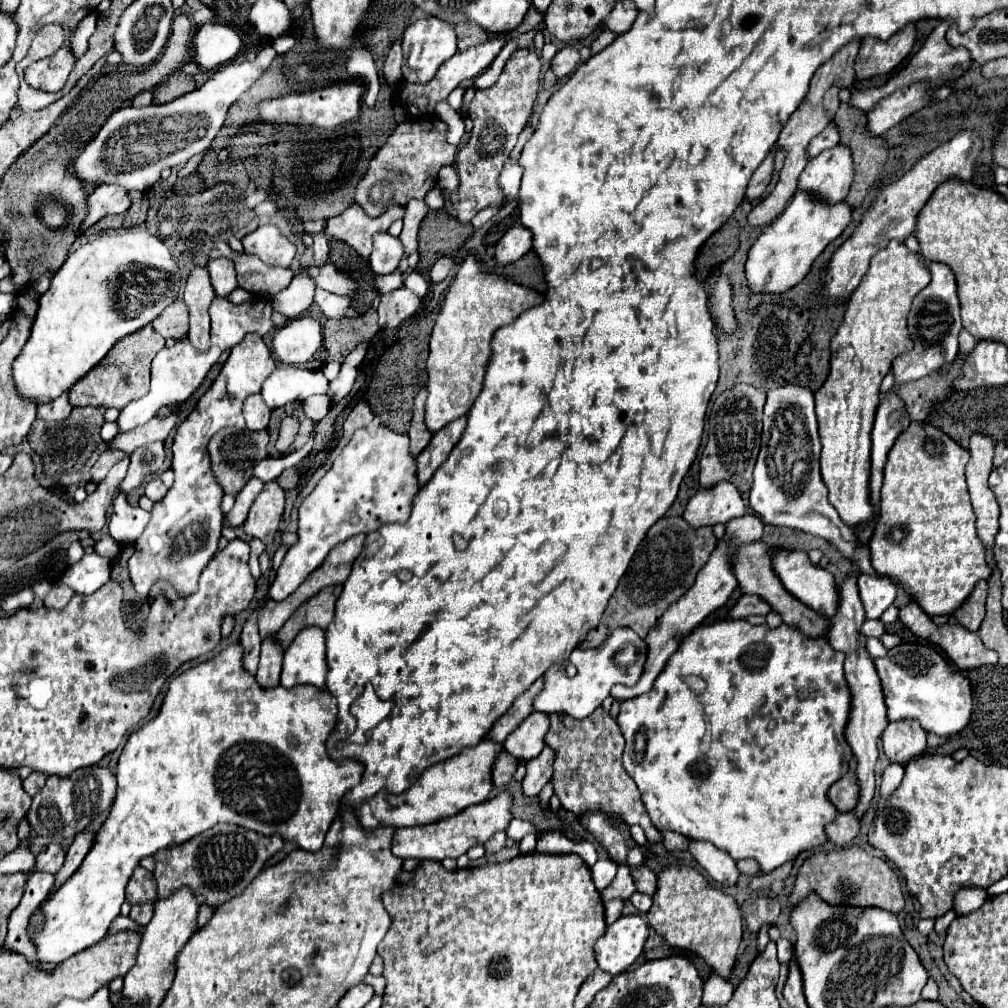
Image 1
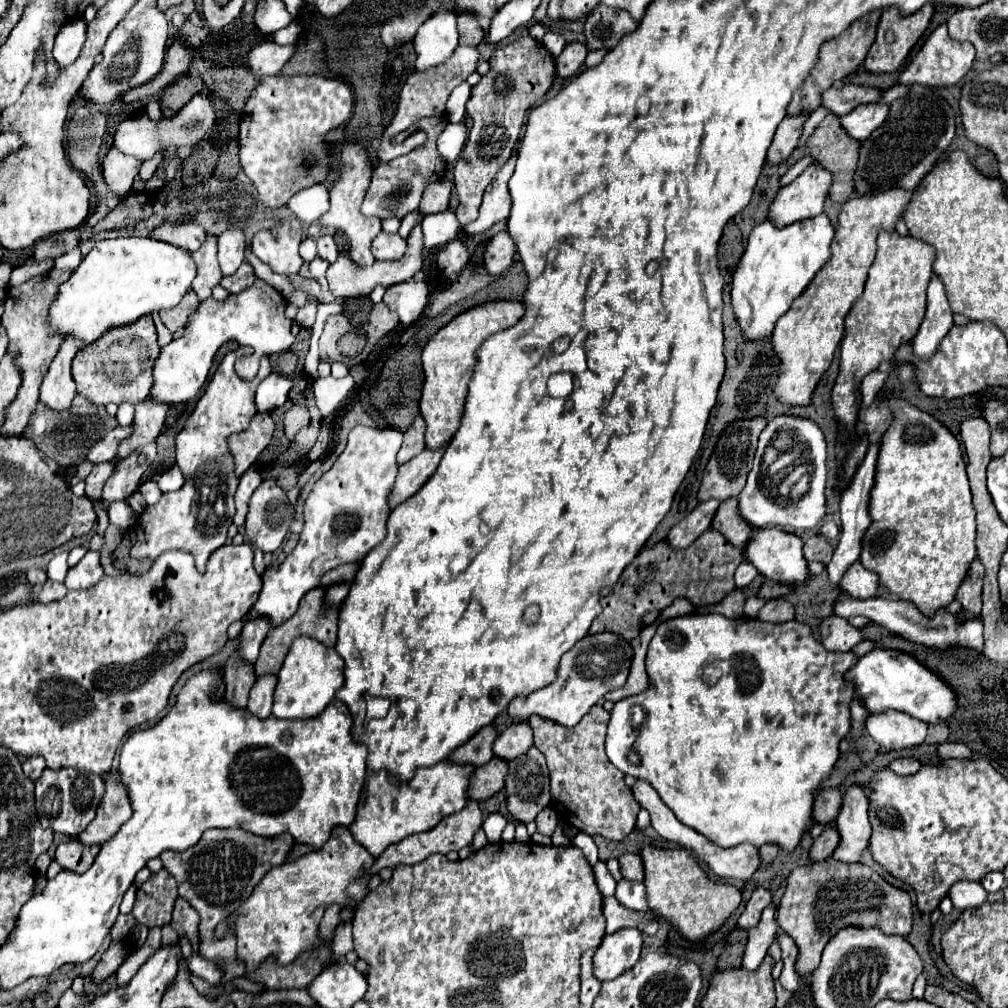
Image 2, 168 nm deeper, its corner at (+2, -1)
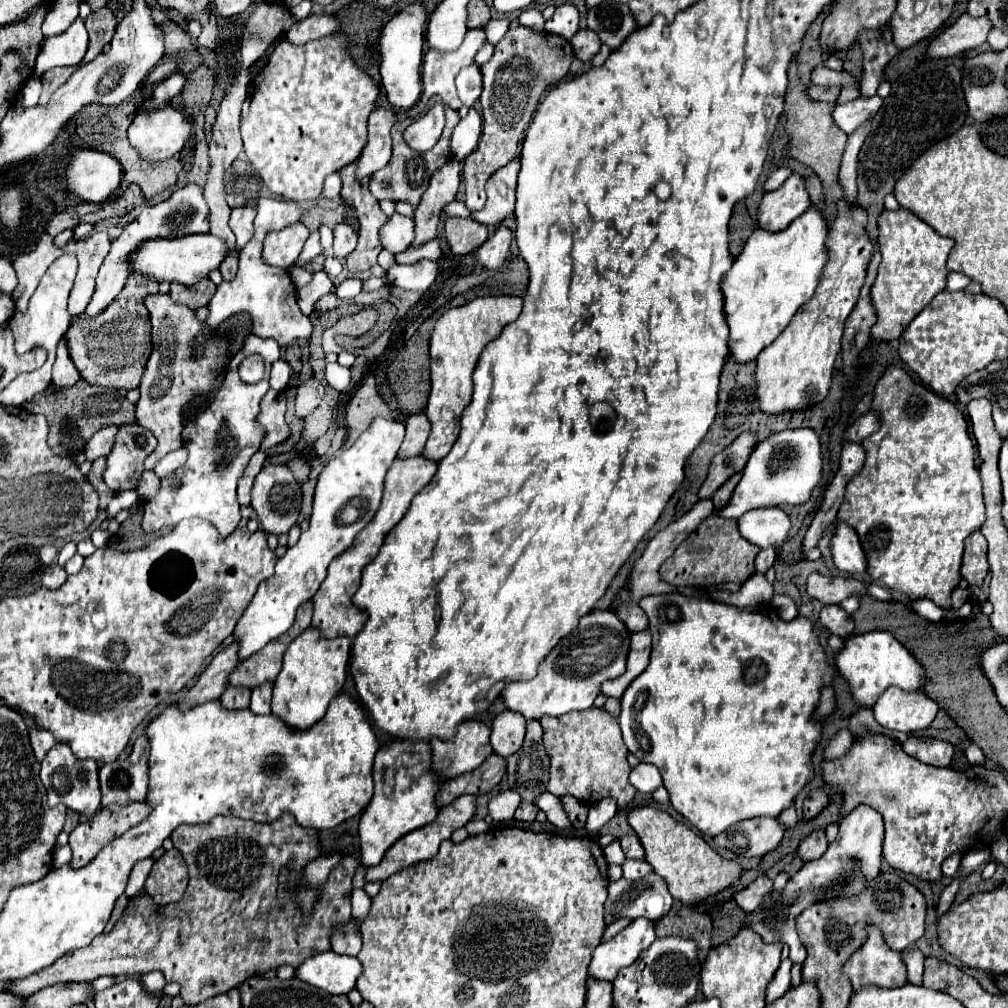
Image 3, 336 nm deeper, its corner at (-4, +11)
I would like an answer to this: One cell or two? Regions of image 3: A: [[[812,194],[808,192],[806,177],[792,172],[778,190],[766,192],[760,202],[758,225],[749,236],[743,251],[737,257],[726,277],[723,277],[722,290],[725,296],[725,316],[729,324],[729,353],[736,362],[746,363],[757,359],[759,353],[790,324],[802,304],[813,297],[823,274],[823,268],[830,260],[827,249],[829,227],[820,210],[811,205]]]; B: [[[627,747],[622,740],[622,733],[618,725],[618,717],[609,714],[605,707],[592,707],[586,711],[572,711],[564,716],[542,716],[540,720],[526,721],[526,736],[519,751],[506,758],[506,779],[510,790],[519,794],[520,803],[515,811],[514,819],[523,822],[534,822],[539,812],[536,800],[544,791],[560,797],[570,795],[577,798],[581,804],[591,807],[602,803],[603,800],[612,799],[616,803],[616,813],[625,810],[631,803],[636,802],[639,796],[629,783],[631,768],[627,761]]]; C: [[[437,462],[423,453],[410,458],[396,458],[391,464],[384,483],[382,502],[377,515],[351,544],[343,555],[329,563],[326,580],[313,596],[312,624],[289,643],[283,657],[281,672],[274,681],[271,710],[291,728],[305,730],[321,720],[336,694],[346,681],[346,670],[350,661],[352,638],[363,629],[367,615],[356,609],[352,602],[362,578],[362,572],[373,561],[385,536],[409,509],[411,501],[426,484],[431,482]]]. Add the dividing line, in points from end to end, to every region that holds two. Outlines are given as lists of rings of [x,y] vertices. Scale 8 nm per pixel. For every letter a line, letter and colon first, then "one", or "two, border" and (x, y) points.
A: two, border (811, 206), (780, 230), (772, 231), (757, 226)
B: two, border (540, 720), (544, 749), (549, 759), (547, 790)
C: two, border (311, 627), (314, 626), (323, 637), (345, 636), (351, 639)

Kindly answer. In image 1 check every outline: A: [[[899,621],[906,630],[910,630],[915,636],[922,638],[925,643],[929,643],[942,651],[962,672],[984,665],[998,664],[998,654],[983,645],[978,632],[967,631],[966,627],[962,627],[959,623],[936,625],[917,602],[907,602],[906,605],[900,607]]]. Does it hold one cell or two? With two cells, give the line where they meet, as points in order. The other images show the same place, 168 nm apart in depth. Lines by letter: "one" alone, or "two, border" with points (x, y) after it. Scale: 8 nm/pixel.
A: one

